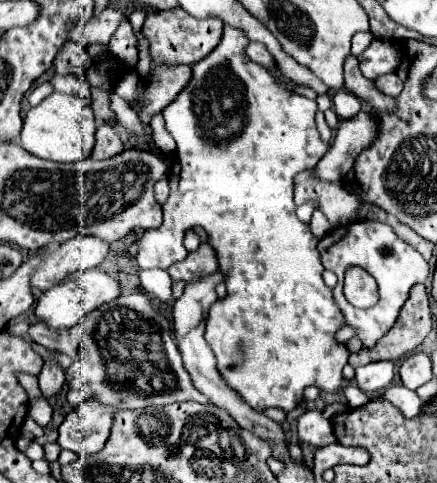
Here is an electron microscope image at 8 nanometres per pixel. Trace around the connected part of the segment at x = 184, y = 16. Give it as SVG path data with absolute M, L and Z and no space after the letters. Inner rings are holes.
M166 10L164 22L156 16L146 16L144 22L144 36L150 40L150 54L154 64L194 64L202 58L206 58L220 42L222 38L222 20L218 18L206 18L198 20L190 16L186 10Z

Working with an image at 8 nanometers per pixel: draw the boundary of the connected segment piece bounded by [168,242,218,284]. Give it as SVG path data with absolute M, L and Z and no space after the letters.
M204 242L204 244L200 244L198 250L190 252L186 256L186 260L172 264L168 268L168 274L170 274L172 282L180 282L182 280L182 282L190 284L190 282L196 282L196 280L200 280L204 276L214 274L216 270L218 270L216 254L212 252L210 244Z

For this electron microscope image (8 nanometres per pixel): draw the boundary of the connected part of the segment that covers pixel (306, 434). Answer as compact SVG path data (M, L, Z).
M306 410L298 418L298 438L300 438L300 442L312 444L316 448L336 442L330 420L326 420L322 416L322 412L318 412L318 410Z

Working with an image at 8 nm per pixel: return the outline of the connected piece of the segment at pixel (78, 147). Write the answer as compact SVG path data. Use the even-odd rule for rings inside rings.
M54 92L42 104L28 110L20 132L20 144L24 150L42 160L74 164L90 156L94 148L94 132L96 132L96 122L92 108L84 106L76 96Z

